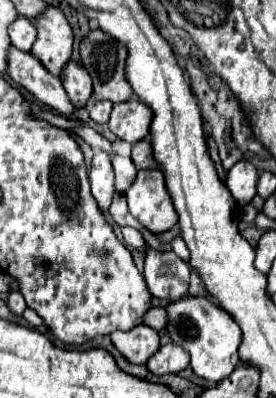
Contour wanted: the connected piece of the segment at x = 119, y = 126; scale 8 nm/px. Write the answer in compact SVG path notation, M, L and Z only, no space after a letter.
M134 97L126 103L114 105L108 127L118 139L124 139L134 145L146 139L150 123L152 123L152 111Z

